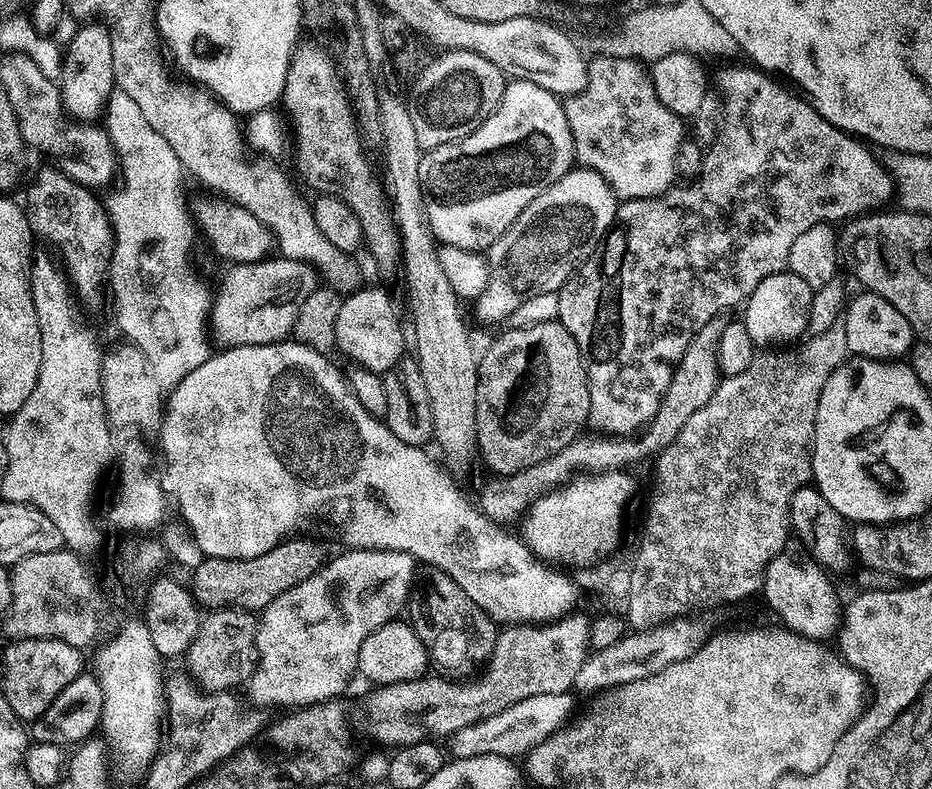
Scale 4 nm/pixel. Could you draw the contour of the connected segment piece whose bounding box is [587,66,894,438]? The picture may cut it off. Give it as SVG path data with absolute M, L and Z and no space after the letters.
M755 66L748 68L728 68L724 72L724 77L718 85L719 91L723 95L724 111L722 123L719 125L719 132L716 140L708 145L704 152L704 166L699 176L694 182L689 183L686 188L673 186L661 196L651 196L641 200L625 200L619 205L618 212L658 212L658 278L644 278L644 294L620 294L620 316L624 316L624 344L620 344L620 356L612 360L612 364L596 364L592 368L592 379L588 381L590 390L590 414L588 415L587 427L603 434L608 438L620 438L625 434L636 434L647 425L648 421L655 416L660 408L666 390L670 386L672 372L666 365L660 364L663 360L679 362L686 346L692 341L692 335L710 318L727 313L727 308L739 309L748 299L748 295L762 282L767 276L773 276L785 271L788 267L790 258L790 246L794 246L794 241L801 234L806 234L810 226L823 222L837 222L836 220L847 221L849 218L859 217L867 213L869 209L877 209L882 200L889 200L894 194L894 181L891 173L883 163L880 164L872 157L873 149L869 147L863 139L857 138L842 129L836 128L803 95L795 91L787 92L776 79L767 71Z

